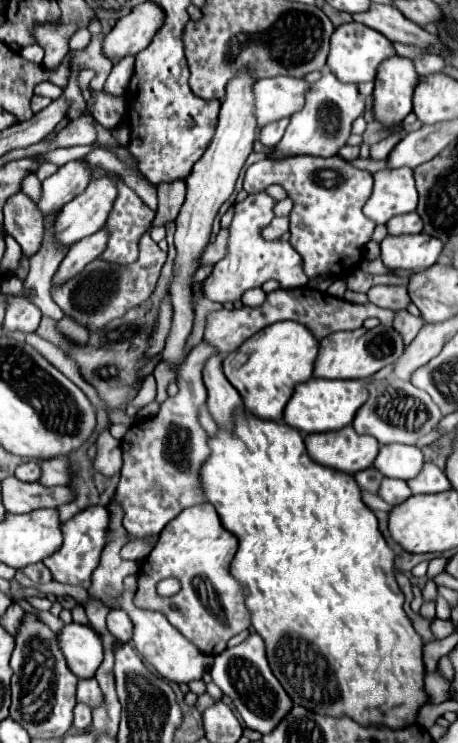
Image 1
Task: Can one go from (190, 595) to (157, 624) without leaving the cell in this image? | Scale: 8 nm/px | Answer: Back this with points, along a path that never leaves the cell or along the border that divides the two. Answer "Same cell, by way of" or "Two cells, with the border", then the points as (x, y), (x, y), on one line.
Two cells, with the border (136, 591), (133, 598), (136, 607), (159, 611), (161, 614), (166, 615), (168, 621), (192, 645), (195, 645), (202, 653), (214, 656)

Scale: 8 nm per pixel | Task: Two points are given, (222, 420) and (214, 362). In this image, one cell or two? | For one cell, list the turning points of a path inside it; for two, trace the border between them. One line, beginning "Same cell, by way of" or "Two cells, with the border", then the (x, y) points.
Same cell, by way of (220, 391)

